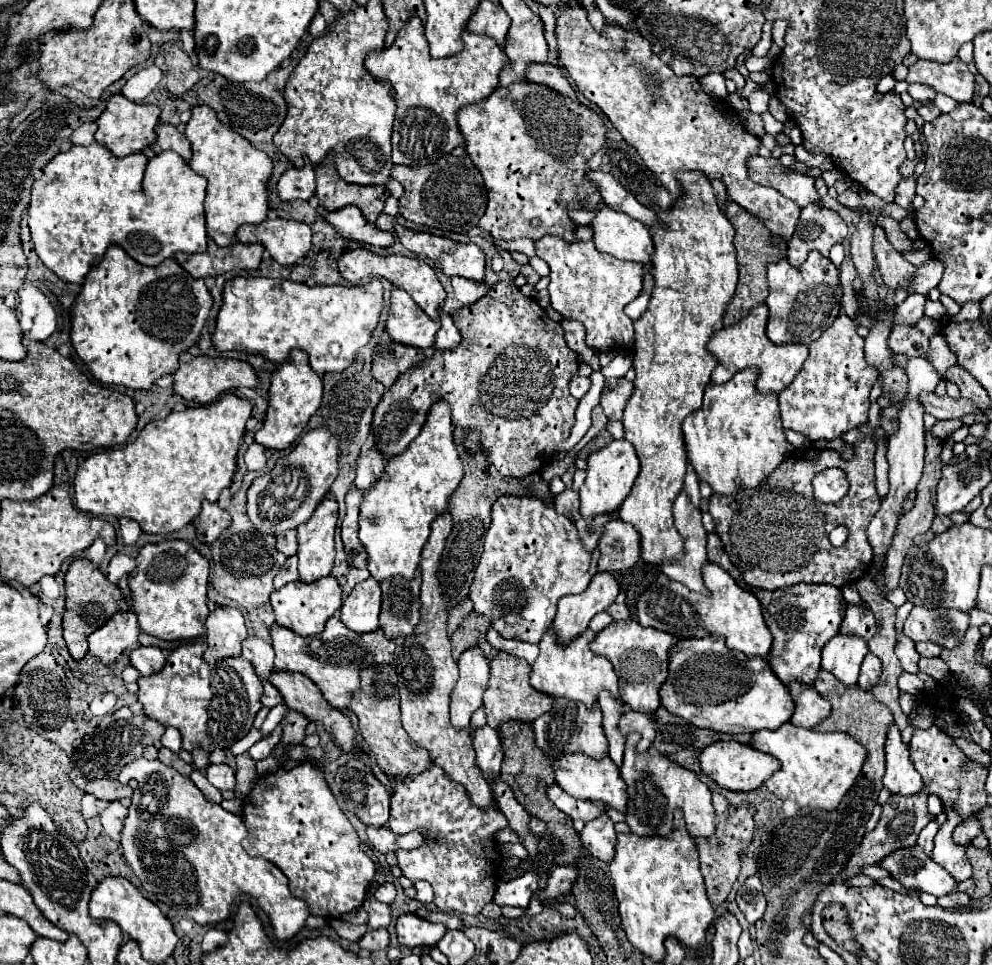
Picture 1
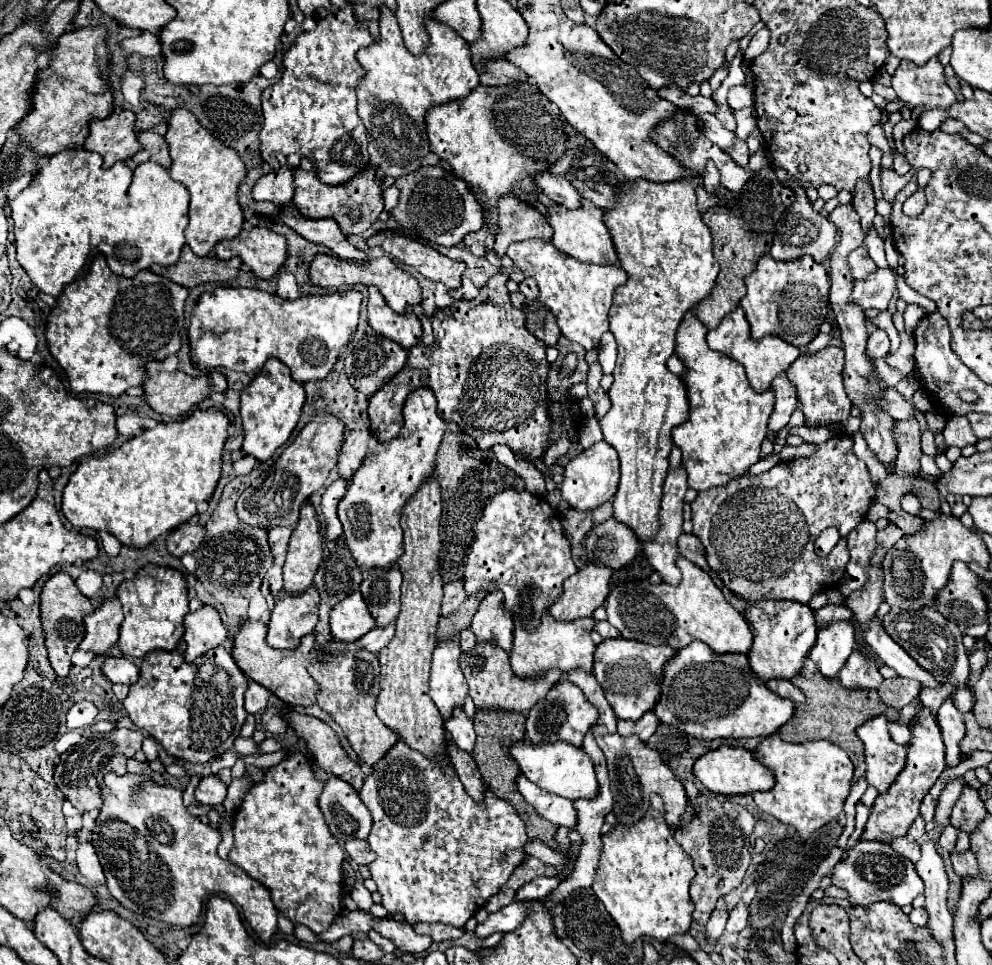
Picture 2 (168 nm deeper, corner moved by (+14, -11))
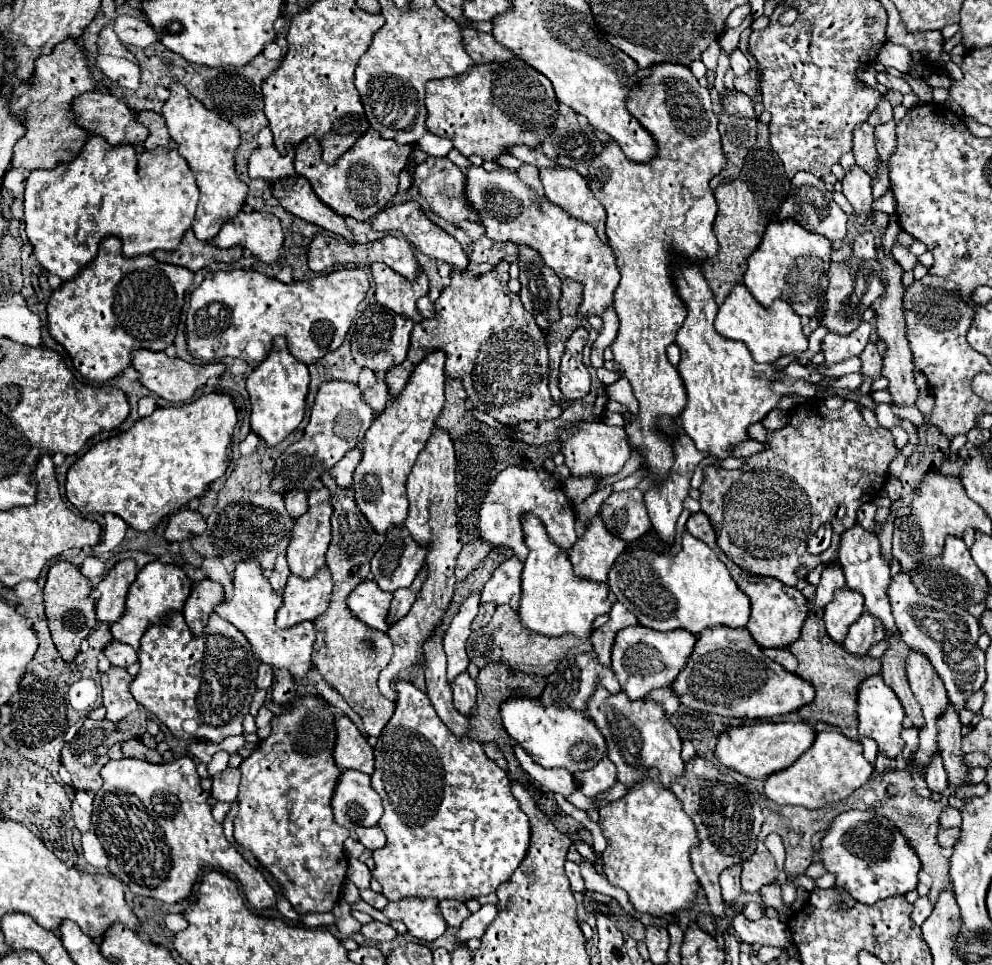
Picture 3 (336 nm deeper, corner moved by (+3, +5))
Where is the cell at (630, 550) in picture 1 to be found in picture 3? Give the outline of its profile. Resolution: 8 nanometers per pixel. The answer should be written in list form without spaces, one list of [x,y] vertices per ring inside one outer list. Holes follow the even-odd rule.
[[[625,490],[625,492],[613,492],[599,510],[607,530],[625,542],[633,542],[639,536],[643,536],[649,528],[649,516],[643,504],[643,492],[641,490]]]

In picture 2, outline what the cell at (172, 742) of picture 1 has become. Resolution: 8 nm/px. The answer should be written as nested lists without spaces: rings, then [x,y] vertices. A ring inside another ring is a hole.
[[[146,738],[144,740],[144,744],[142,744],[142,750],[144,750],[144,754],[146,754],[146,760],[148,762],[152,762],[152,760],[158,760],[158,742],[154,740],[154,738]]]

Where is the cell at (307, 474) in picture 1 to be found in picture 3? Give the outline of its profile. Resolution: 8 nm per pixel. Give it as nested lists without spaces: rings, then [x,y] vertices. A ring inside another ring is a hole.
[[[325,382],[319,386],[315,404],[311,408],[311,418],[305,428],[305,434],[299,442],[291,444],[275,462],[275,478],[273,488],[275,492],[289,492],[295,488],[313,488],[313,480],[321,478],[343,454],[363,442],[365,430],[373,422],[373,412],[365,404],[361,390],[357,384],[351,382]]]

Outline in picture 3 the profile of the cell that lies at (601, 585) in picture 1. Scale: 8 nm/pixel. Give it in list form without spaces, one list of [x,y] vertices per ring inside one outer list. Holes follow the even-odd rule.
[[[595,514],[589,520],[583,536],[579,536],[571,546],[569,560],[575,568],[575,574],[595,582],[607,582],[607,572],[623,550],[625,542],[617,536],[611,536],[611,532],[605,530],[603,520],[599,520],[599,514]]]

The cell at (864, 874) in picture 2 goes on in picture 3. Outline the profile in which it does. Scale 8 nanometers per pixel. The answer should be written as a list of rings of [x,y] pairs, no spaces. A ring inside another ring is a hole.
[[[849,810],[837,814],[823,832],[817,860],[835,876],[835,890],[851,894],[861,904],[875,904],[891,896],[901,896],[917,886],[921,862],[909,848],[903,834],[873,810]]]

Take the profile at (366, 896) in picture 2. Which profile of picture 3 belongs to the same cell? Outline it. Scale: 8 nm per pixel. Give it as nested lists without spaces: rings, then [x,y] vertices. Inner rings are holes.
[[[349,858],[347,878],[349,878],[357,888],[369,888],[369,882],[371,882],[371,870],[369,870],[361,860]]]

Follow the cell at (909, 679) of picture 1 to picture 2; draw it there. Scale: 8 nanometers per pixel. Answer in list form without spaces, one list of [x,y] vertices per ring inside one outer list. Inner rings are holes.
[[[854,650],[846,662],[846,666],[840,670],[840,682],[848,690],[860,690],[870,688],[878,690],[884,682],[882,674],[878,672],[878,664],[874,658],[862,654],[860,650]]]

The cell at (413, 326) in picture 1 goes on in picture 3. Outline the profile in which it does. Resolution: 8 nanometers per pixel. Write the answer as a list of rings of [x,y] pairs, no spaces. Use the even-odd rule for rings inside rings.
[[[375,262],[371,264],[371,274],[375,280],[375,300],[397,314],[417,320],[417,298],[425,296],[429,290],[425,272],[419,272],[417,280],[407,280],[383,262]]]

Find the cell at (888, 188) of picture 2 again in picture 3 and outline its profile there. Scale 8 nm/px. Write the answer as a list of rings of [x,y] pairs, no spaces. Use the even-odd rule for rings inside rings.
[[[895,120],[875,126],[875,148],[879,158],[889,164],[889,156],[895,152]]]

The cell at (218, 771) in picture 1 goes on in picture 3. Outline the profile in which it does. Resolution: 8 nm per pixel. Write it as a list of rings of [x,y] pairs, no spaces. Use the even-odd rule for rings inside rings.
[[[227,768],[225,772],[219,772],[213,776],[213,788],[211,796],[219,802],[235,802],[237,800],[237,788],[239,788],[241,772],[239,768]]]

